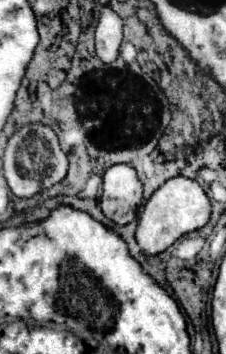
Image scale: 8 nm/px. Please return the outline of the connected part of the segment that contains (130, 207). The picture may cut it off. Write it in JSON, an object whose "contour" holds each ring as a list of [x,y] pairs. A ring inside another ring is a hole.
{"contour":[[[114,164],[104,172],[102,212],[116,224],[136,220],[138,206],[142,204],[142,184],[130,164]]]}

